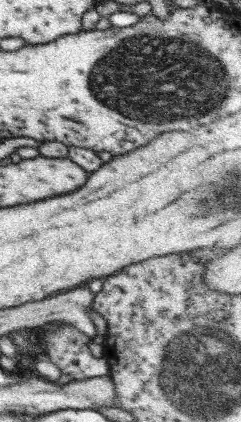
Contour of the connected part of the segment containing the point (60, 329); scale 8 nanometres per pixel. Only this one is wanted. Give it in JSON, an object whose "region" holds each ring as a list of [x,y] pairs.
{"region":[[[58,323],[56,330],[49,330],[42,339],[47,346],[48,361],[54,363],[72,381],[82,382],[86,378],[107,376],[110,366],[107,359],[94,358],[88,343],[92,338],[80,332],[73,324]]]}

